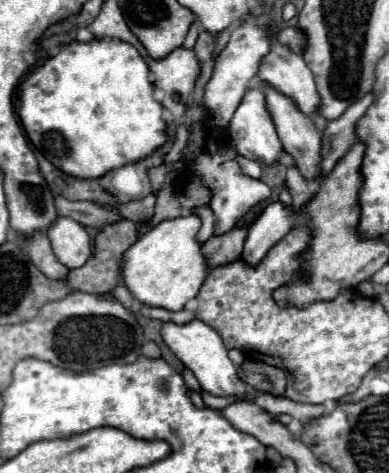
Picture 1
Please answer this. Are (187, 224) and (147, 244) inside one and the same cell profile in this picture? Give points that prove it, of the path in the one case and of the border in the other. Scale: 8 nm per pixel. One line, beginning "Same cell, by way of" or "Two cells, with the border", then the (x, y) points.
Same cell, by way of (159, 243)

